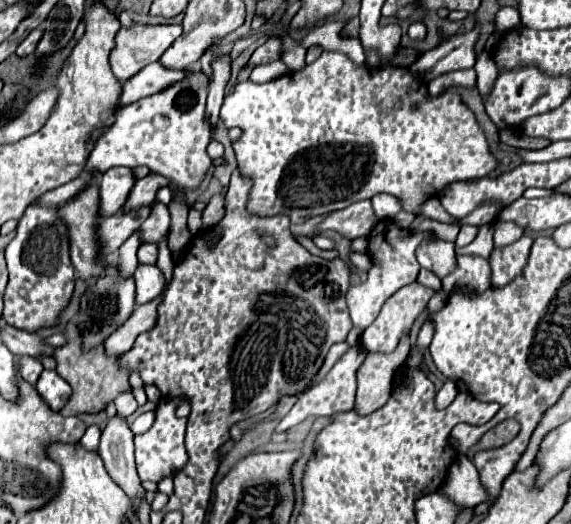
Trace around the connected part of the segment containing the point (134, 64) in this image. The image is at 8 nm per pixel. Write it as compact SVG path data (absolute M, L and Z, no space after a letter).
M133 22L133 26L129 26L129 28L119 28L119 32L115 36L115 46L113 46L111 56L109 56L113 74L119 78L119 82L125 82L125 78L131 78L143 66L147 66L151 62L157 62L163 56L163 52L181 34L183 34L183 24L155 24L155 26L149 26L149 24Z

